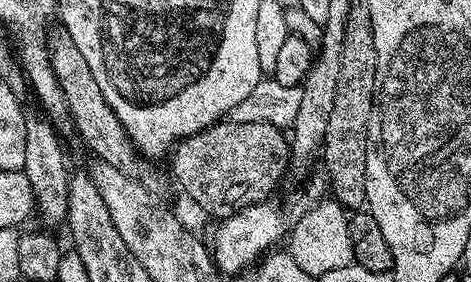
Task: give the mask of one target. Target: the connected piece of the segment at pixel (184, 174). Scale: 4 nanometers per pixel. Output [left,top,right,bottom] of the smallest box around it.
[169,122,289,218]

